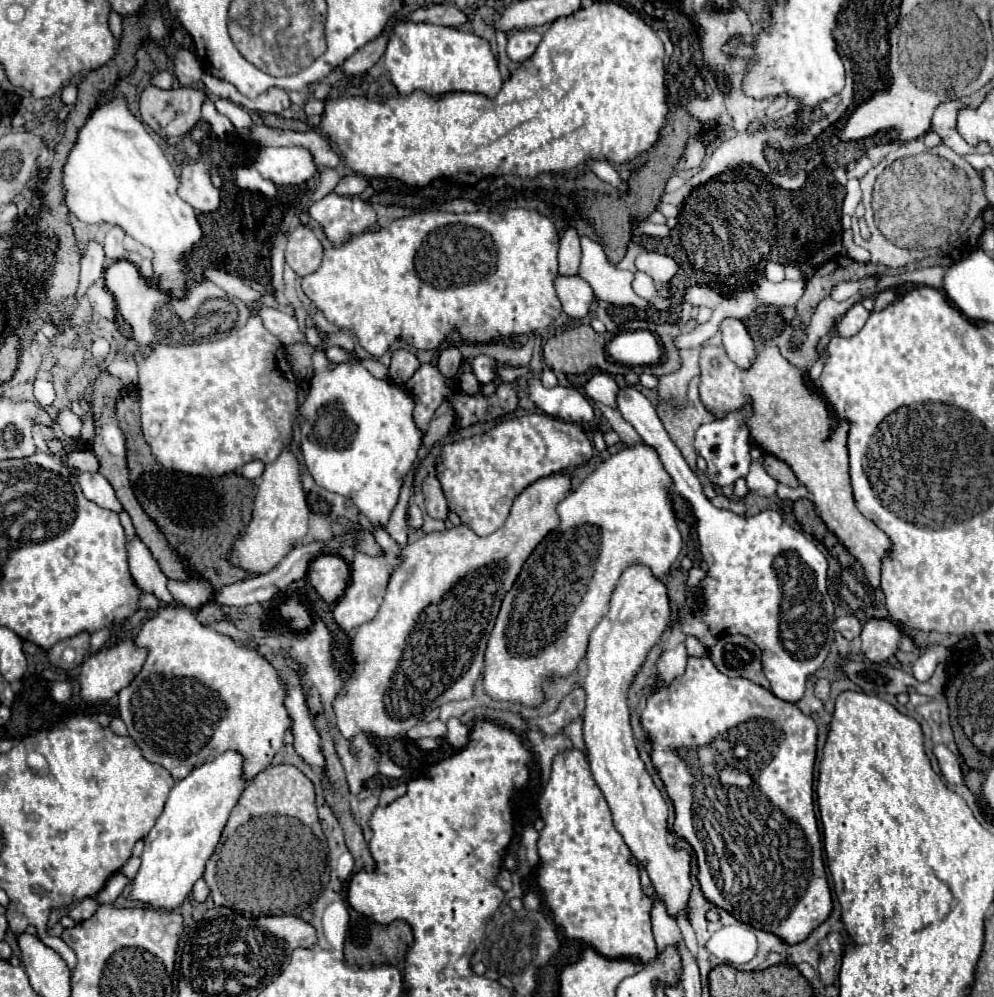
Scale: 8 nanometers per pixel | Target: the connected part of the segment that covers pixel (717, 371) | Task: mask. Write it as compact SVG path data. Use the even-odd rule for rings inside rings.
M707 345L701 349L699 395L705 409L717 419L729 415L729 411L737 411L745 399L753 403L753 415L749 417L751 443L793 469L799 483L809 489L811 501L829 531L839 537L847 551L863 565L869 583L877 587L879 565L889 549L889 537L855 507L847 459L849 419L837 419L833 415L829 403L813 387L805 371L787 361L777 345L763 347L749 369L737 367L729 355L725 355L723 347Z

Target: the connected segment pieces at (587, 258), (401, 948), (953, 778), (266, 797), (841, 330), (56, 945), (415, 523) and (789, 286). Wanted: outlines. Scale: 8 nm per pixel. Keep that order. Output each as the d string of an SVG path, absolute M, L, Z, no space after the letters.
M581 237L581 251L578 275L591 283L597 299L617 305L635 305L639 309L647 307L647 301L637 297L631 287L631 271L621 271L611 265L599 243L589 237Z
M353 915L353 921L351 921L351 927L347 933L347 943L345 943L345 961L347 961L347 965L363 965L363 963L397 965L403 959L403 955L407 953L409 943L413 943L413 931L407 923L393 921L385 927L385 925L371 921L365 915Z
M935 745L933 747L933 753L939 761L939 767L941 767L941 773L945 775L945 779L953 785L959 785L963 783L963 777L961 777L961 767L959 767L959 759L949 751L947 745Z
M275 765L247 783L203 879L217 907L229 907L247 919L299 915L321 897L329 883L327 839L317 817L313 783L297 767Z
M855 303L839 321L837 321L837 335L841 337L851 337L855 335L857 331L861 331L861 327L865 325L865 321L869 319L869 311L861 305L861 303Z
M41 939L41 941L43 941L45 945L49 945L51 949L55 949L55 951L57 951L65 961L67 961L67 965L71 965L71 967L73 967L73 965L77 963L75 953L73 953L73 951L71 951L71 949L61 941L61 939Z
M412 505L407 511L408 523L415 529L420 529L423 525L422 512L416 505Z
M763 280L753 288L757 295L757 304L759 307L776 306L785 307L793 306L801 299L805 293L805 281L781 281L773 283Z

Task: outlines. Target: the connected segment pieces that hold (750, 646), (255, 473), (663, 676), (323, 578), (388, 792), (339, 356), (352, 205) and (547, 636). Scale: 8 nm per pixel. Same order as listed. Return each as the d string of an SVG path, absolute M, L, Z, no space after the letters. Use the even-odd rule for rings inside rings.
M725 635L707 649L713 665L727 677L745 677L769 689L769 681L761 669L761 649L745 635Z
M251 459L249 463L245 463L245 467L241 469L241 475L247 477L247 479L257 479L261 473L263 473L263 465L261 459Z
M679 643L675 649L669 649L669 651L665 651L665 653L659 657L655 677L661 679L663 683L669 683L671 679L683 675L685 663L687 663L687 651L685 651L683 643Z
M319 555L311 561L307 577L327 603L335 603L349 583L349 565L339 555Z
M401 783L401 785L395 785L395 787L383 787L383 791L381 791L381 795L379 795L379 805L383 807L383 805L391 803L393 799L401 797L403 793L405 793L405 785L403 785L403 783Z
M329 347L325 353L327 353L327 357L329 357L331 361L335 361L335 363L351 361L351 353L345 351L345 349L341 349L341 347Z
M329 193L323 199L315 201L309 207L309 215L315 223L321 225L325 237L333 245L341 245L353 235L373 229L379 219L367 201L337 193Z
M641 441L627 445L619 449L619 453L605 459L557 505L557 515L561 521L559 527L549 533L525 561L517 581L503 599L487 643L483 687L493 699L539 705L543 701L541 683L551 677L565 677L573 673L579 661L585 657L589 635L607 615L611 591L615 589L623 569L633 563L643 563L651 567L653 575L657 577L663 577L669 571L683 545L669 495L671 485L673 479L669 479L669 473L665 467L661 467L657 451Z

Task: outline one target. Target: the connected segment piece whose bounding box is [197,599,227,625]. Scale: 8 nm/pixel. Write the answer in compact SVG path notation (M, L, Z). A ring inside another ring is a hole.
M213 599L207 607L201 607L201 609L199 609L197 619L199 619L203 625L211 625L211 623L217 623L217 621L227 619L227 615L221 611L221 605L217 605L215 599ZM211 605L213 605L213 607L211 607Z

